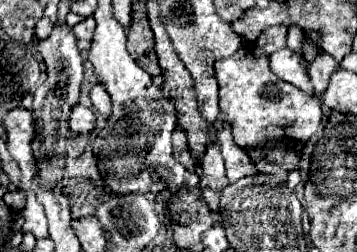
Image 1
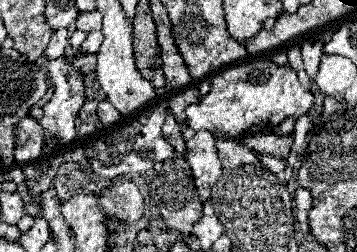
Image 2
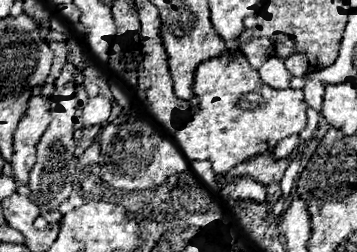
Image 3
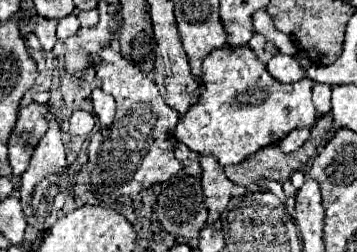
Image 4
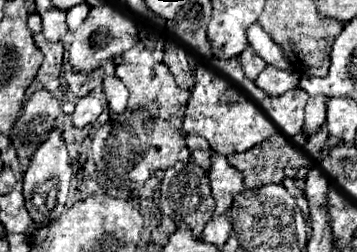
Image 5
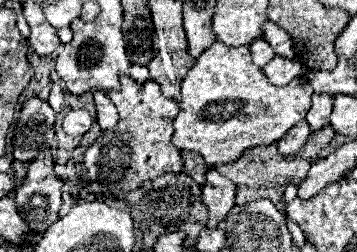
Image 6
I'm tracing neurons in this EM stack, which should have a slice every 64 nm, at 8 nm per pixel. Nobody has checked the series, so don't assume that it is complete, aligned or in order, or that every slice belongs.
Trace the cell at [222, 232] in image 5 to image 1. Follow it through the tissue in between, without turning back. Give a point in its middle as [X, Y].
[216, 241]

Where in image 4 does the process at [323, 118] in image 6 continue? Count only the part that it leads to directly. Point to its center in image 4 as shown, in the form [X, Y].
[321, 93]

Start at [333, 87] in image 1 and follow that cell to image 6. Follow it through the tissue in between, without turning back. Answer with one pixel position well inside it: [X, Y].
[348, 112]

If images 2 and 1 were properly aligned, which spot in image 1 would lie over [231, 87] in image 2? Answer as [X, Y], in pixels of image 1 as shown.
[238, 101]

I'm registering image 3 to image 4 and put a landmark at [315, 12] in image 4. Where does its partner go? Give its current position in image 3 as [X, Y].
[308, 18]

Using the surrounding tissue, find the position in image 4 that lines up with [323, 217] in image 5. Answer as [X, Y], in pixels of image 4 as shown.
[312, 233]

